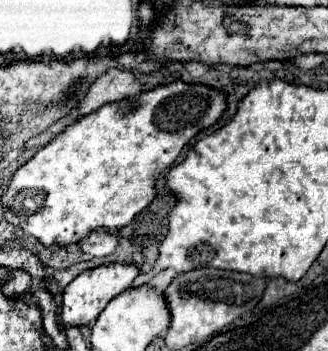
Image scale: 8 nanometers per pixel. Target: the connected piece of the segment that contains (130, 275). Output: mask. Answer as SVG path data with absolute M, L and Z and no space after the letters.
M107 264L107 266L97 266L93 270L81 272L63 292L63 314L61 320L67 326L83 326L85 322L97 320L97 316L103 312L103 308L123 290L131 286L131 282L137 278L139 268L133 264Z

